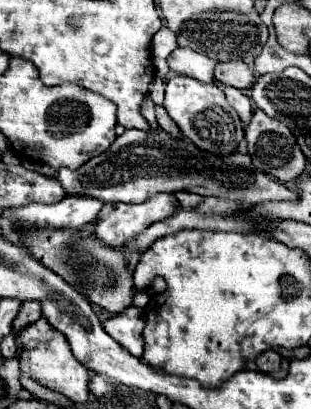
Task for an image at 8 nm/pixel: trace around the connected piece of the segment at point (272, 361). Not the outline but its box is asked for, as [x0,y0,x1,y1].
[256,351,282,373]

